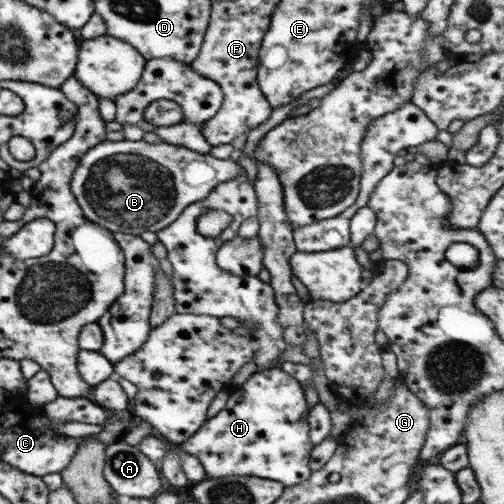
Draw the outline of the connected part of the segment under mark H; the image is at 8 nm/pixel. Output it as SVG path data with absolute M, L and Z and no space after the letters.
M271 368L256 372L243 384L233 387L226 407L218 415L206 419L180 447L199 460L208 478L254 476L278 481L285 487L300 484L311 476L309 463L313 445L310 442L309 410L306 405L302 385L283 369Z

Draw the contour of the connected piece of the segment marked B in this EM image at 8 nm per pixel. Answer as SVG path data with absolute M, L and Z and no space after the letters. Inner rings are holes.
M104 139L101 143L98 143L94 148L90 148L88 152L79 160L78 166L75 168L74 173L72 175L69 190L75 194L76 200L82 208L84 216L87 220L91 220L94 224L99 224L112 232L123 232L130 233L133 235L141 235L145 232L158 232L166 226L173 223L180 215L181 212L189 206L189 204L197 203L199 200L205 199L209 192L216 188L216 185L222 184L222 182L226 182L227 180L232 180L239 175L243 174L243 169L234 161L232 158L229 159L218 159L214 156L208 154L200 154L184 147L176 147L173 144L165 143L164 141L158 144L150 144L147 143L144 139L140 141L132 141L132 140L119 140L116 142L109 141L108 139Z

